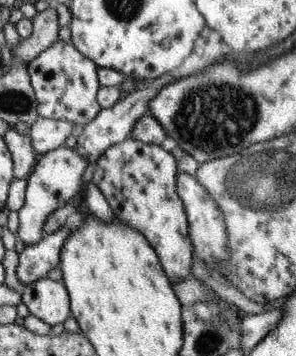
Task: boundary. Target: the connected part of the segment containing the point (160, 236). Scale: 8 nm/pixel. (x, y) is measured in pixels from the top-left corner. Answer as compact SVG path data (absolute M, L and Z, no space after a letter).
M130 136L97 158L91 182L108 201L114 216L139 230L154 246L165 273L178 282L192 270L186 206L176 184L176 160L160 145L147 145Z

